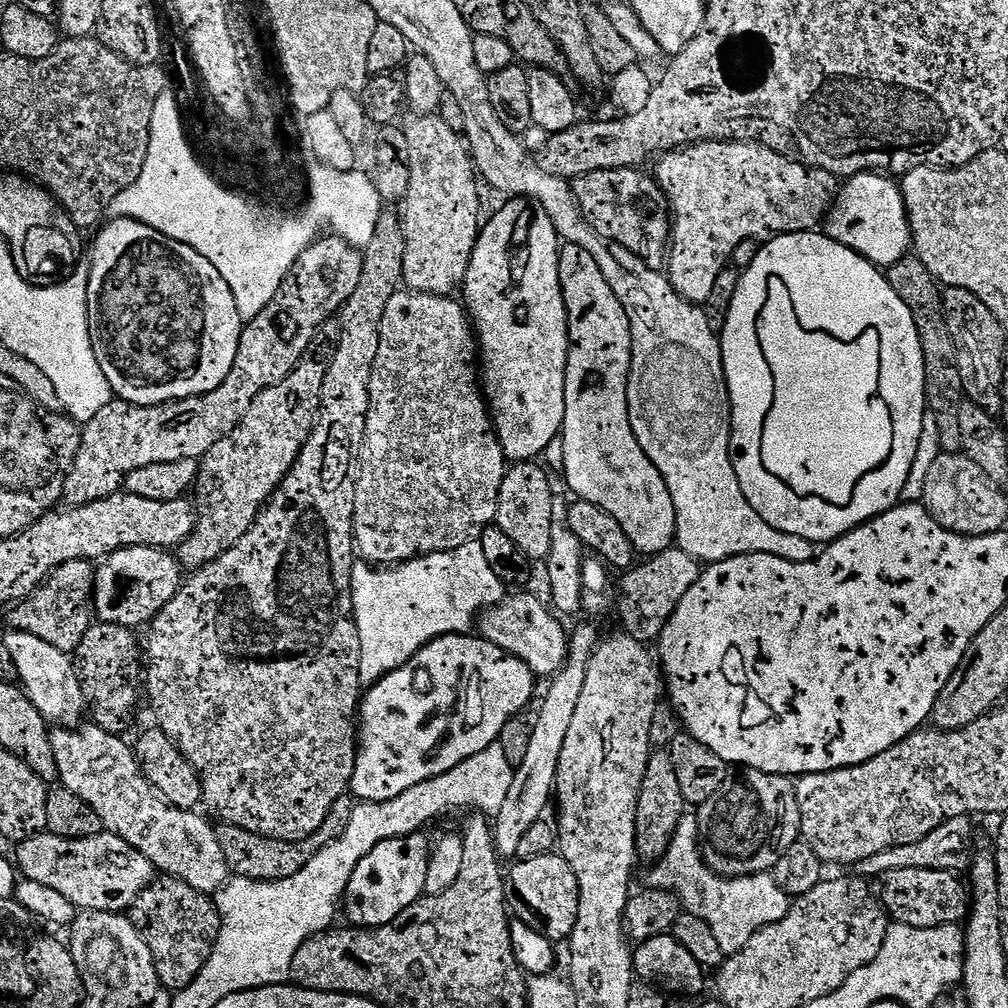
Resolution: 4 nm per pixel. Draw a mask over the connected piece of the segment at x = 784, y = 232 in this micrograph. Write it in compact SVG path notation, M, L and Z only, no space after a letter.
M702 140L698 144L689 144L675 150L665 151L655 161L655 164L656 172L654 171L654 179L659 184L661 190L664 191L665 196L667 196L668 207L672 214L672 238L666 261L666 275L678 295L686 298L691 304L701 306L707 305L710 294L714 290L714 281L717 280L718 274L722 274L724 268L729 267L734 250L738 250L741 242L746 242L747 240L767 242L783 236L787 237L790 234L819 229L823 225L828 215L828 209L831 208L832 201L835 200L841 186L841 181L837 177L831 176L826 170L809 168L807 164L799 164L796 160L786 158L782 153L776 152L773 148L746 140Z

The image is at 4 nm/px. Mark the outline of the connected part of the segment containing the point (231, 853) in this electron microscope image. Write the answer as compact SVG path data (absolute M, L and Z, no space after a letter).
M346 794L342 798L338 798L338 802L334 802L334 806L330 806L330 810L326 814L326 822L322 822L322 826L318 826L318 830L314 830L314 834L310 838L299 840L297 844L266 838L254 834L250 830L242 830L233 824L221 823L216 828L216 837L222 846L222 854L226 854L229 873L233 877L241 876L247 880L294 878L294 874L298 874L298 870L302 870L302 866L306 866L306 862L310 862L316 857L318 850L330 846L330 842L338 839L346 830L346 826L350 826L353 807L354 800L351 795Z

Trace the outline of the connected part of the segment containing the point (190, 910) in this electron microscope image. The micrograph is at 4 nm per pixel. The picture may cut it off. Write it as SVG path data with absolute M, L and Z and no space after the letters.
M162 876L153 879L149 888L138 894L132 903L130 917L137 928L133 929L146 942L154 958L161 989L175 994L190 986L194 978L202 974L202 966L206 966L220 933L220 912L215 899L195 883L187 884L172 876Z

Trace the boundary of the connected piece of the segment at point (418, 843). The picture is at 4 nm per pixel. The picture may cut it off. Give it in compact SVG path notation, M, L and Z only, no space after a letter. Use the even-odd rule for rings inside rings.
M424 834L415 836L396 836L393 840L382 842L354 866L354 874L350 874L350 882L344 891L342 901L342 912L348 915L347 923L358 928L377 928L386 926L402 914L413 902L425 895L426 870L428 869L428 858L430 855L430 840Z

